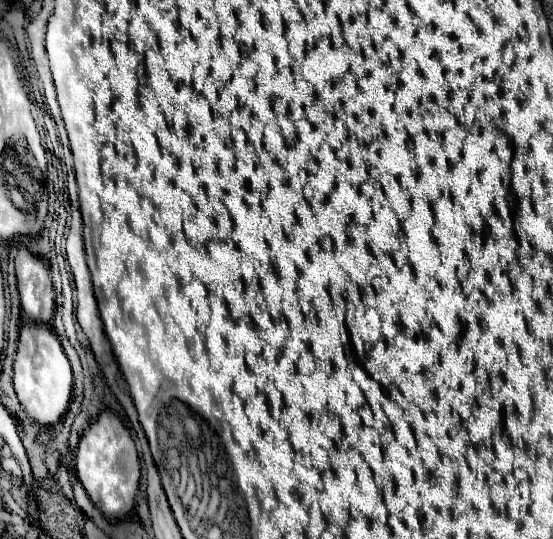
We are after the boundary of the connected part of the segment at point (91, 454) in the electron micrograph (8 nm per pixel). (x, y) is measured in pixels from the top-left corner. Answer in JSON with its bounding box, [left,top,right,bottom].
[75,410,139,518]

